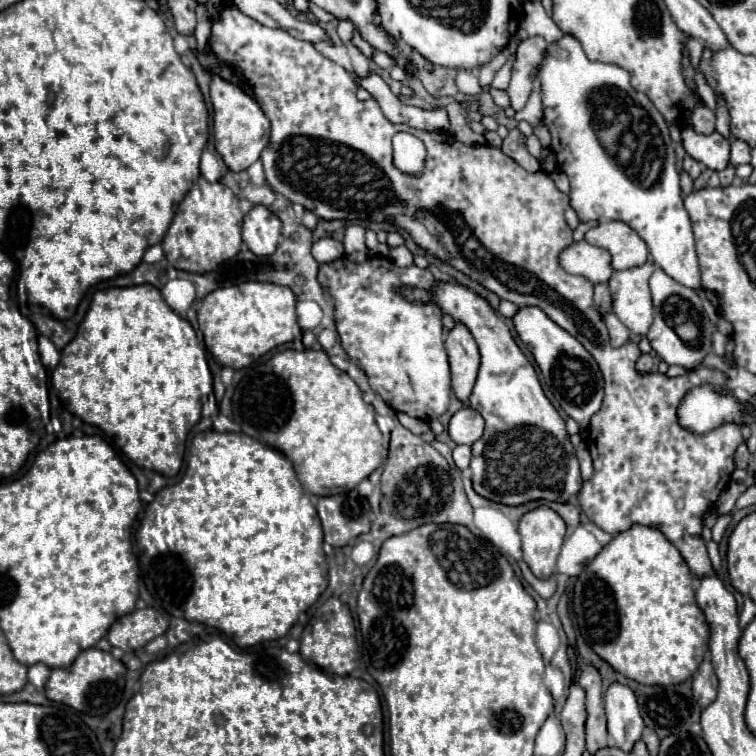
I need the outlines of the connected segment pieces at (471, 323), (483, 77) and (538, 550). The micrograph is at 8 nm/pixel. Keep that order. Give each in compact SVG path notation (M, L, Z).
M434 282L430 290L400 286L398 292L408 302L434 302L442 314L464 324L480 348L482 364L470 396L470 408L484 416L486 430L484 436L472 444L470 470L474 490L488 500L508 506L524 504L534 498L568 502L576 496L582 478L566 424L552 402L544 396L534 366L514 342L504 318L488 300L462 284Z
M513 35L507 47L505 47L499 54L490 62L481 67L479 75L479 83L481 87L489 86L496 74L496 72L505 64L508 58L516 52L519 44L516 35Z
M538 506L520 518L518 532L522 536L524 562L534 576L550 578L566 534L566 522L548 506Z

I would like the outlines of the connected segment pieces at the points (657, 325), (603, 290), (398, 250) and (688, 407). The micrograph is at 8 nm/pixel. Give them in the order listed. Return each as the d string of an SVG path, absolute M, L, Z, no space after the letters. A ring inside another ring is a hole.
M662 268L654 270L654 274L650 276L650 292L652 292L652 302L654 302L654 322L646 336L652 348L658 352L658 356L666 364L678 364L684 368L692 368L712 350L710 338L716 330L702 308L702 300L692 288L678 284ZM686 322L690 322L690 328L684 326Z
M596 284L594 286L594 302L596 302L600 314L606 314L610 310L612 300L610 300L610 292L608 292L608 284Z
M396 246L396 248L390 248L388 258L390 258L392 262L396 262L398 266L408 266L408 264L414 264L414 262L412 262L412 254L410 254L410 250L408 250L406 246Z
M700 386L688 392L678 408L678 420L680 426L696 434L710 432L724 420L736 424L752 424L750 416L740 414L740 404L732 398L732 394L718 394L712 386Z

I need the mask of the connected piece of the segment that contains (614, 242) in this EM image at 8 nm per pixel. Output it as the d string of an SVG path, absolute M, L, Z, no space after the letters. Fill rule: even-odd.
M602 222L596 228L586 232L586 242L604 248L612 254L612 268L626 270L634 266L642 266L648 258L646 242L632 232L624 222Z

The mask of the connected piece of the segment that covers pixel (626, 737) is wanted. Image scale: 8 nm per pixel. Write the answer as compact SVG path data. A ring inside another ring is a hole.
M612 684L604 694L604 704L612 746L622 752L632 752L634 744L642 740L644 730L644 720L640 716L634 692L628 686Z

